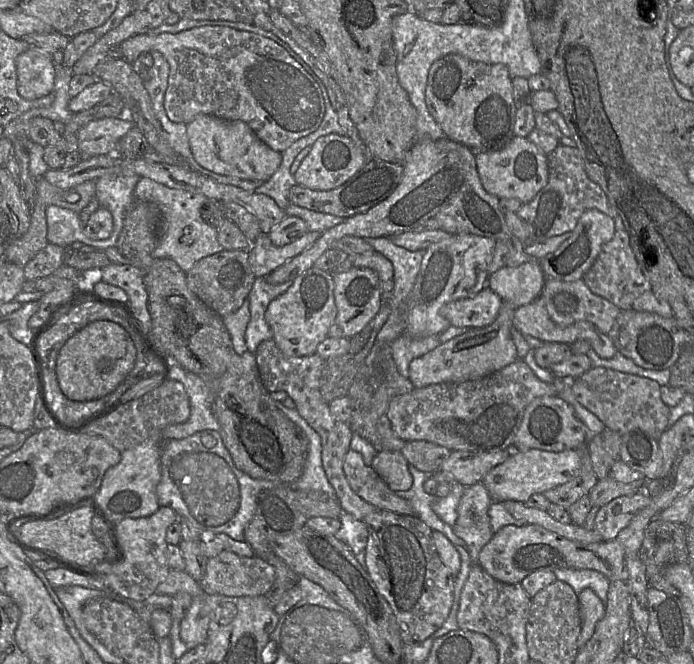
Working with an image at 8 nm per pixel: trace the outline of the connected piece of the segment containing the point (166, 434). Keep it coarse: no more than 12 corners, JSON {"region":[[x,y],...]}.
{"region":[[170,363],[162,374],[183,384],[188,420],[163,429],[162,441],[219,431],[216,383]]}

